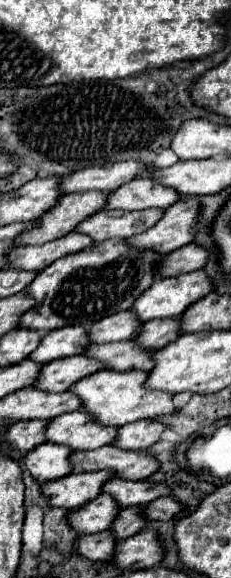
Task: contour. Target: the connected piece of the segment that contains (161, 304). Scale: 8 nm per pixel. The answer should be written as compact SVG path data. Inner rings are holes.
M205 271L167 277L155 281L153 287L135 301L131 311L145 321L157 317L177 317L211 291L215 291L215 283Z

